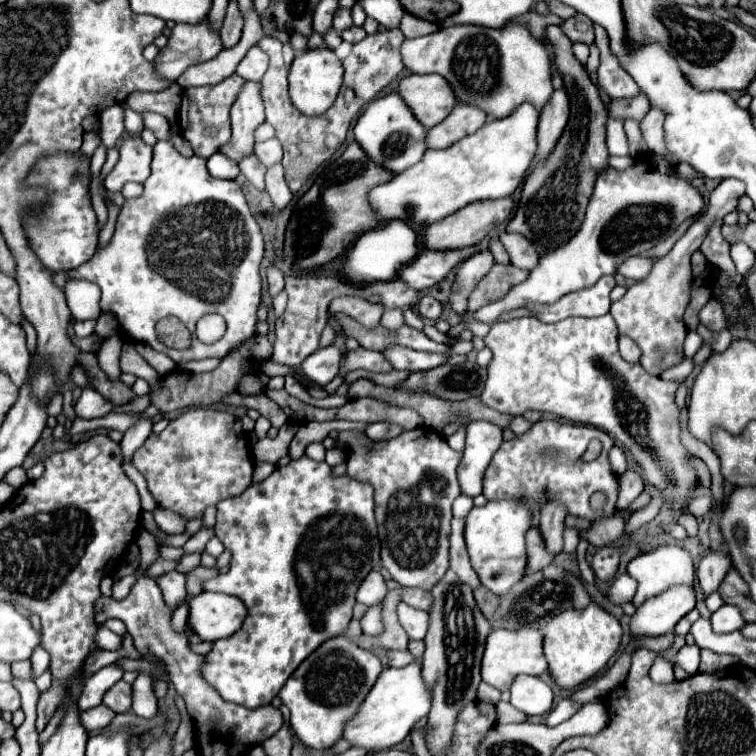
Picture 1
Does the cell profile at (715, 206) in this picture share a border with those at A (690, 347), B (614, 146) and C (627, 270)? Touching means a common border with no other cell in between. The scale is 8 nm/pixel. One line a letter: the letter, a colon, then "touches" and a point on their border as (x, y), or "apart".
A: touches (683, 342)
B: apart
C: touches (646, 275)

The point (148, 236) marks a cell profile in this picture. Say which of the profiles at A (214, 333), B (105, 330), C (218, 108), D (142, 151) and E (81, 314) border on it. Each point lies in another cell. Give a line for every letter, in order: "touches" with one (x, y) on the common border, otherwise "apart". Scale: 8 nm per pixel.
A: touches (202, 317)
B: touches (115, 318)
C: touches (200, 156)
D: touches (150, 164)
E: touches (93, 283)

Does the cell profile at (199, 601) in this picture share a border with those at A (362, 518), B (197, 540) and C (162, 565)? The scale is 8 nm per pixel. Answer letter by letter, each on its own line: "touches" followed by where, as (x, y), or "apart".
A: touches (243, 605)
B: apart
C: apart

